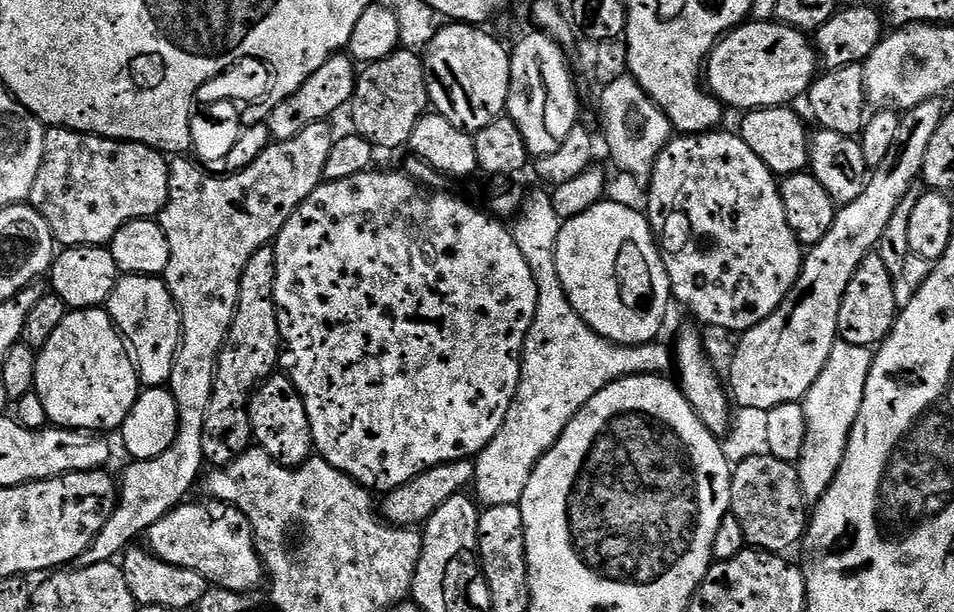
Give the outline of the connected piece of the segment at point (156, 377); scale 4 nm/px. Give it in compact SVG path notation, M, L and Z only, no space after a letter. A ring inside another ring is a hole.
M124 274L117 279L114 290L110 294L106 311L112 316L120 335L124 337L136 362L136 373L140 376L144 388L159 388L167 385L172 379L172 367L176 361L176 351L180 349L182 335L182 317L167 284L160 276L134 276Z

